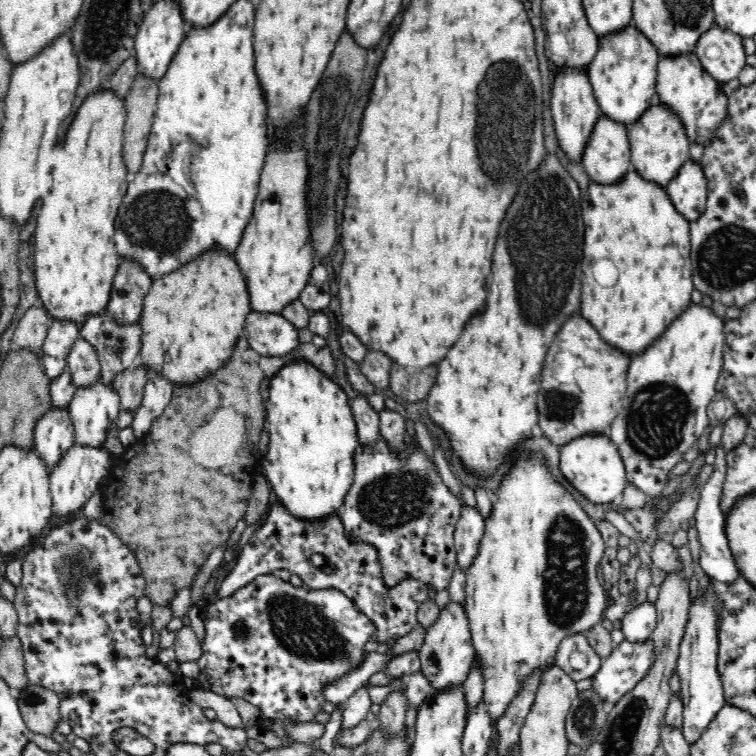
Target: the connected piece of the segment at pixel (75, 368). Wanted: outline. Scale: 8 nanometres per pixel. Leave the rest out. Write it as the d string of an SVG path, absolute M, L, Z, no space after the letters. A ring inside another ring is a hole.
M79 338L68 355L70 379L76 390L95 387L101 380L97 350L86 339Z

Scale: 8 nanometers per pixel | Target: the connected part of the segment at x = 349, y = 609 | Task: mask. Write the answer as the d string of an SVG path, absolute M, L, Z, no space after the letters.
M277 573L274 575L262 575L229 599L211 601L207 606L205 637L201 642L201 655L197 661L200 667L200 675L196 680L196 687L227 699L243 698L248 701L252 706L258 708L261 713L256 726L274 734L282 742L282 748L292 748L298 741L292 737L290 730L294 726L298 726L298 724L316 723L316 716L322 713L322 708L328 703L326 688L328 686L336 686L336 683L346 680L352 672L356 672L368 660L367 656L374 648L373 643L377 637L375 636L376 631L377 628L374 621L369 616L366 616L349 596L346 596L344 592L337 588L312 588L305 583L301 586L293 586L290 581L283 580Z

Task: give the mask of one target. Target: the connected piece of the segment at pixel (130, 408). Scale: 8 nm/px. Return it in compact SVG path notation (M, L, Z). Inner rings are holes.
M140 367L135 371L124 371L115 378L112 389L118 395L120 408L124 412L130 412L130 414L136 412L136 409L142 404L148 381L148 377L144 375L144 371Z

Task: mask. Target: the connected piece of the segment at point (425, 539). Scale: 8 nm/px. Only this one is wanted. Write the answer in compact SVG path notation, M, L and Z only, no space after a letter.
M382 438L373 449L357 446L356 470L353 487L344 503L344 512L339 515L344 535L350 543L368 545L378 557L378 565L384 582L392 587L405 580L414 580L432 588L434 592L448 590L452 576L458 568L454 533L461 517L463 506L442 482L439 473L420 448L410 444L410 458L397 460L388 453Z

